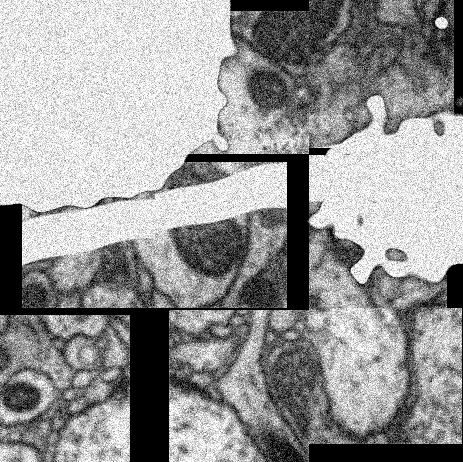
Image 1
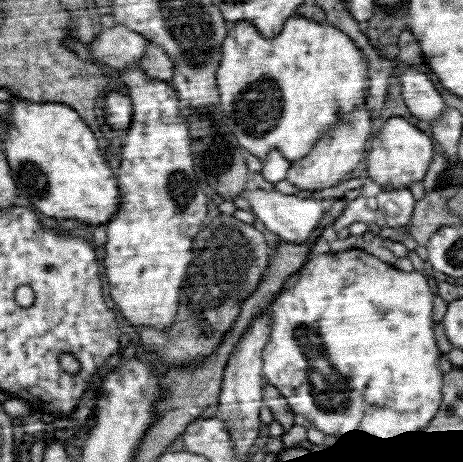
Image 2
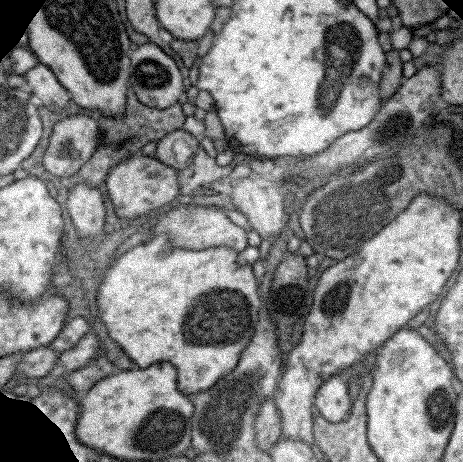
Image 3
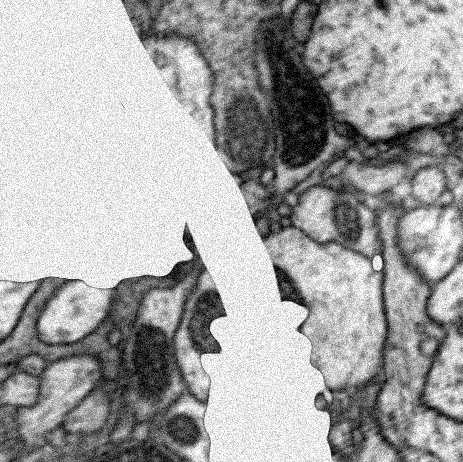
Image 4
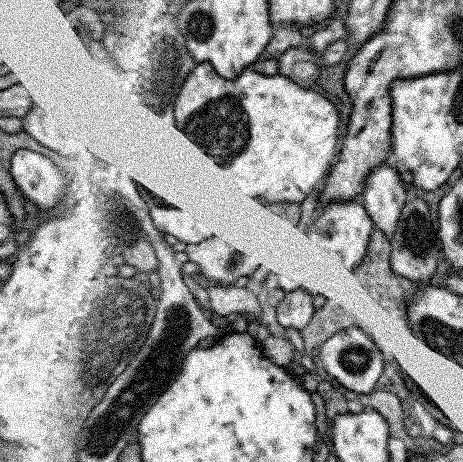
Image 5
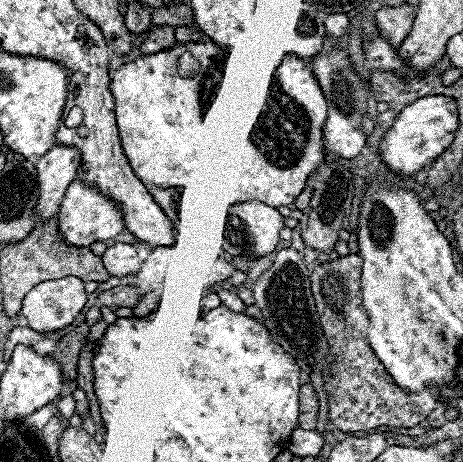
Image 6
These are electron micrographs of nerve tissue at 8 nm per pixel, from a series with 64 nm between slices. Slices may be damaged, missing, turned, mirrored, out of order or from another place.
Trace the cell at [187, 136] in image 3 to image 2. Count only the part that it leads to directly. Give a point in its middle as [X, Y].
[402, 197]

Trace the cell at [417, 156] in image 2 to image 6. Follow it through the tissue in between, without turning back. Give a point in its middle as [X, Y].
[85, 218]

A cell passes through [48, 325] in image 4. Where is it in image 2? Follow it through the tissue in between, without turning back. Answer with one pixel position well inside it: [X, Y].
[118, 110]

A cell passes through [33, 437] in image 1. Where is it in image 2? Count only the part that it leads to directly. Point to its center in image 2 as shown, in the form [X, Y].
[449, 293]

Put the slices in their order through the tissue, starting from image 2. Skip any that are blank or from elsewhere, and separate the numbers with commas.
2, 3, 1, 5, 4, 6

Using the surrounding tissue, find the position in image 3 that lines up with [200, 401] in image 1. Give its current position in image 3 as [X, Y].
[272, 145]

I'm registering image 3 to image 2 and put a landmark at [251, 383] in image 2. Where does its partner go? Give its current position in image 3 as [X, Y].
[397, 107]

